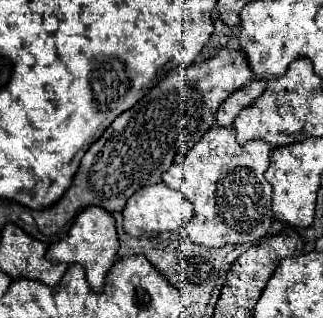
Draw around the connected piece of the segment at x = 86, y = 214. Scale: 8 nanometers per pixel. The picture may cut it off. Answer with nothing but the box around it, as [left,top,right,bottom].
[47,207,119,291]

